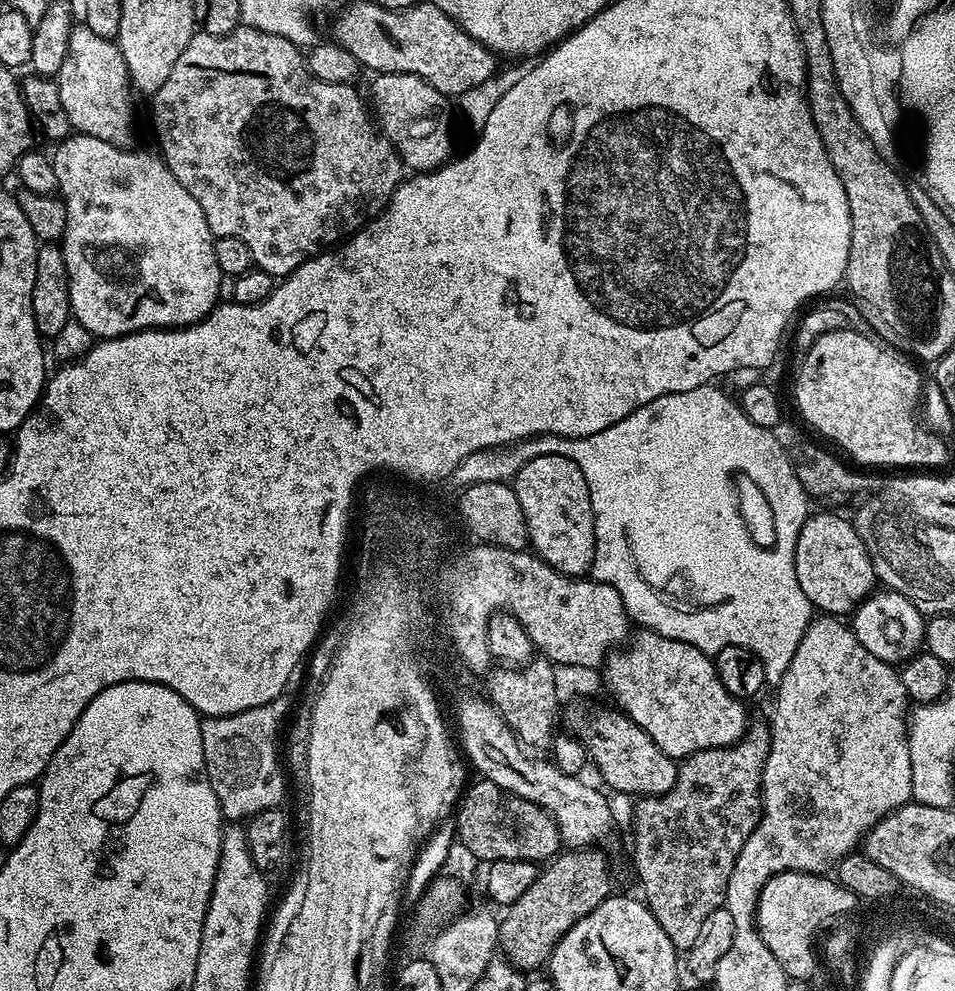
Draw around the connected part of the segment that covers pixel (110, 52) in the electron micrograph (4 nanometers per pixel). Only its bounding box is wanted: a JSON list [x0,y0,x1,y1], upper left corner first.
[55,26,132,148]

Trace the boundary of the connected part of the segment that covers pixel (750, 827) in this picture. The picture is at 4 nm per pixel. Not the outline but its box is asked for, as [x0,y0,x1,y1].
[632,723,772,950]

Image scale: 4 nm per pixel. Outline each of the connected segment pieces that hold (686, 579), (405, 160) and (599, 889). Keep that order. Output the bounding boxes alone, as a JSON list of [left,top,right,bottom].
[[454,383,814,686],[371,72,453,174],[498,847,613,974]]

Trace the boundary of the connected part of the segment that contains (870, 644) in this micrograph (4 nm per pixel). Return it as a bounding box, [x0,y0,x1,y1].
[850,590,925,666]

